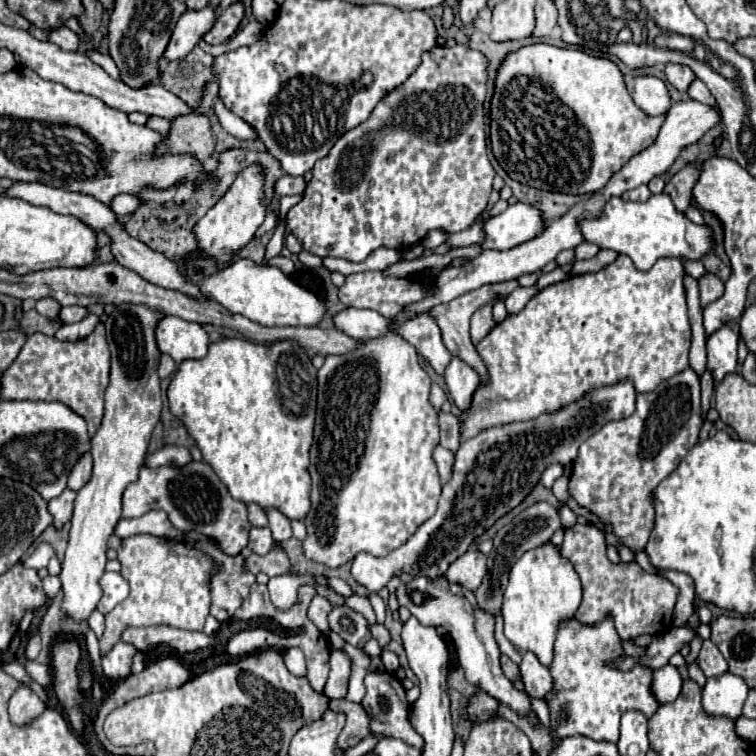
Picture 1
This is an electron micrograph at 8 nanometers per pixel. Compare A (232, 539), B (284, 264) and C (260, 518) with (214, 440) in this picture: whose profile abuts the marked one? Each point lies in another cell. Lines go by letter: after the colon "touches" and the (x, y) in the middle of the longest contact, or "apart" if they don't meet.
A: touches (224, 483)
B: apart
C: touches (258, 506)

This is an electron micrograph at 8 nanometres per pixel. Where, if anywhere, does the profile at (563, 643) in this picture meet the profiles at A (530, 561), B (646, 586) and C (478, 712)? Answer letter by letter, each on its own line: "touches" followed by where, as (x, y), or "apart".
A: touches (555, 639)
B: touches (600, 622)
C: apart

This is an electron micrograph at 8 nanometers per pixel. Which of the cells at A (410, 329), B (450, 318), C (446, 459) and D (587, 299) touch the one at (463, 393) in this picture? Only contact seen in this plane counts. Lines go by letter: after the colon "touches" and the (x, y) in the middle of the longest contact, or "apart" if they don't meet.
A: touches (447, 366)
B: touches (469, 366)
C: apart
D: touches (471, 400)

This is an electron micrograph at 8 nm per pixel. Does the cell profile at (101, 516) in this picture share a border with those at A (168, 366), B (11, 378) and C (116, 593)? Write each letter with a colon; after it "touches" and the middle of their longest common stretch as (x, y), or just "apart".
A: touches (158, 367)
B: touches (109, 358)
C: touches (100, 588)

